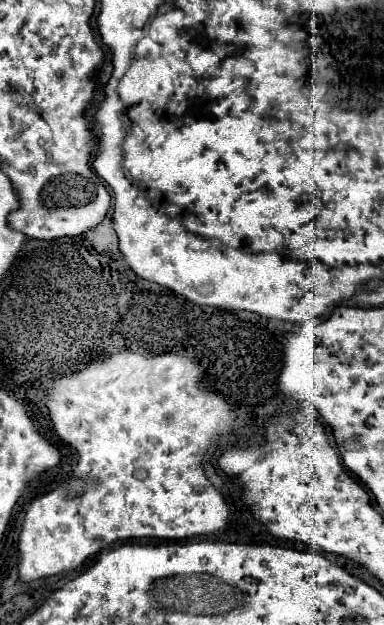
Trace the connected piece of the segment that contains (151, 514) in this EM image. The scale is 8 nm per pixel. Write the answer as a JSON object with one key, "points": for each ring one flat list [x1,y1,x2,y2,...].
{"points":[[116,353,108,361,92,361,84,371,56,379,46,389,44,401,56,433,76,447,80,463,66,483,68,493,46,493,34,499,24,515,20,531,22,581,76,569,86,557,114,541,142,537,188,539,192,535,212,535,226,527,226,503,204,475,202,457,220,433,236,429,238,423,226,401,198,387,198,367,190,359]]}

